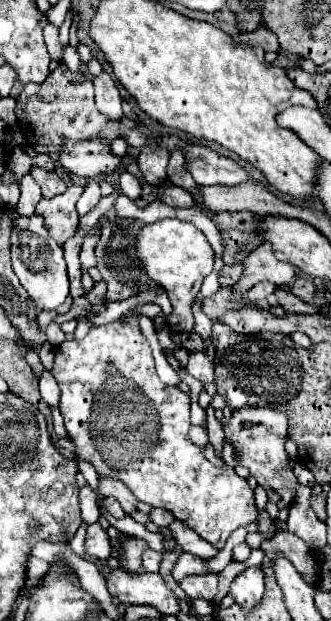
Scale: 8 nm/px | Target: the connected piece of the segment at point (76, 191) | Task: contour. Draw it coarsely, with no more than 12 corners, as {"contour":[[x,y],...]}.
{"contour":[[81,186],[41,198],[37,214],[63,246],[75,236],[79,214],[75,204]]}

